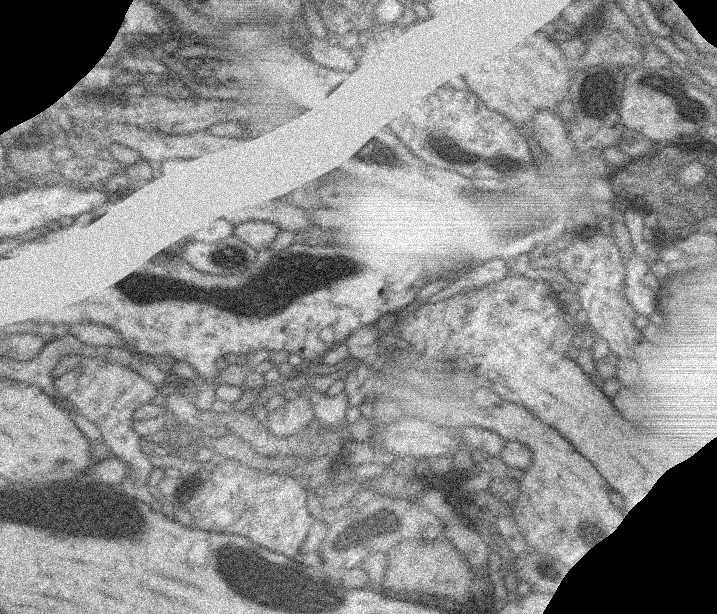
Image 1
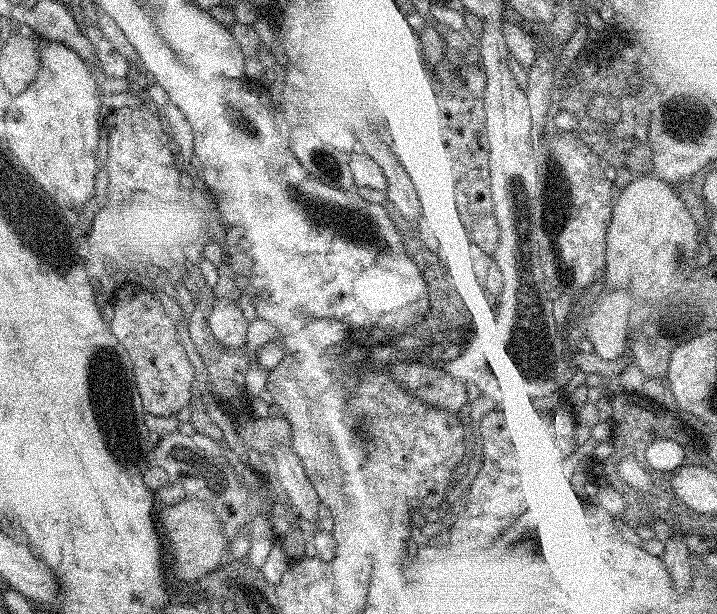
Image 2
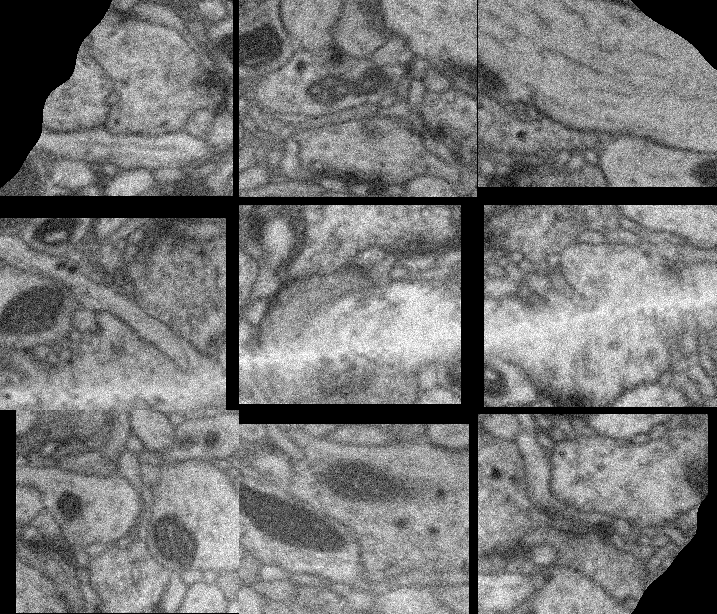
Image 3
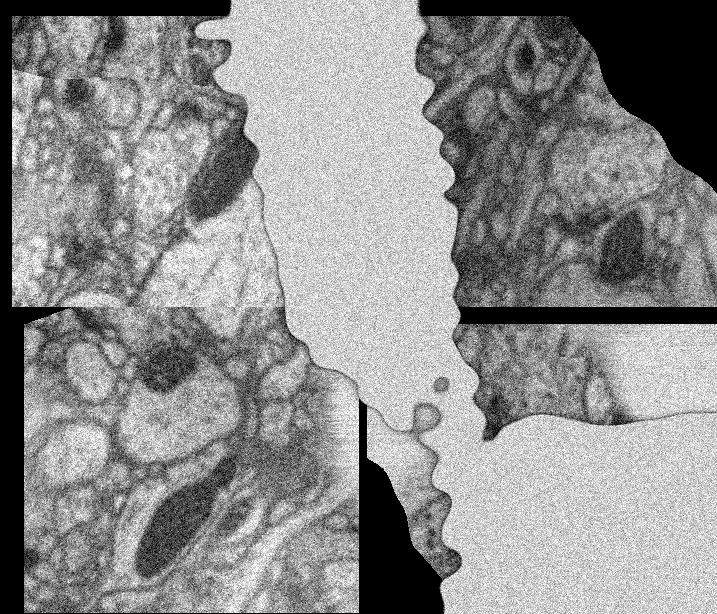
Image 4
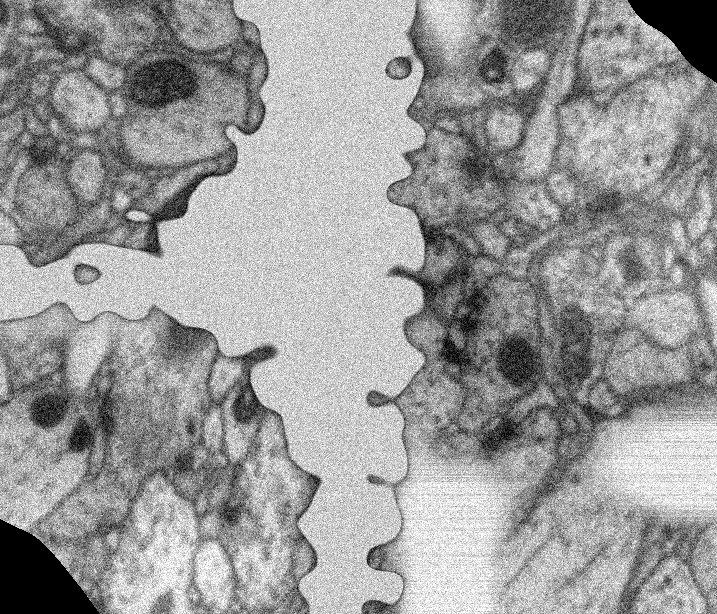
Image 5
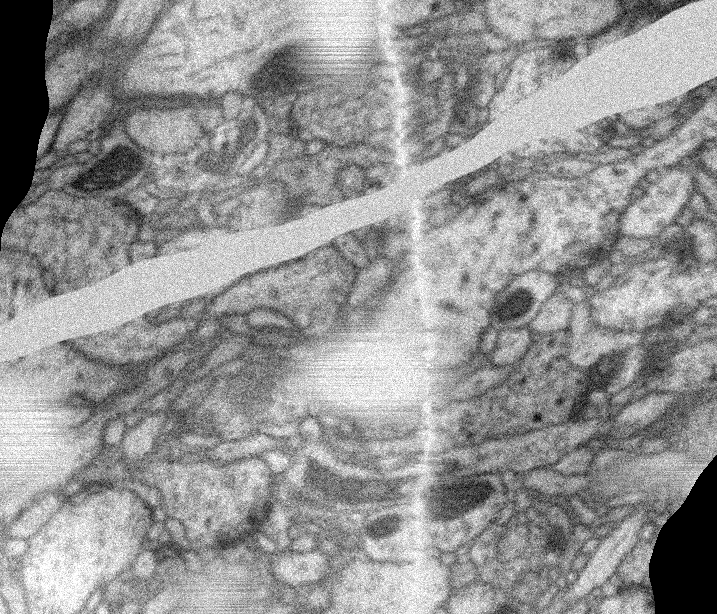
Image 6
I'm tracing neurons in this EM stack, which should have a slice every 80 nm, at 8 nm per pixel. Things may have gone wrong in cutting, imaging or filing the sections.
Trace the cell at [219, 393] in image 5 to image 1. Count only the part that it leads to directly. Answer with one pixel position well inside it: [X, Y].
[257, 236]

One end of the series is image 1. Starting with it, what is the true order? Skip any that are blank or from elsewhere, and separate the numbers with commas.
1, 2, 6, 4, 3, 5

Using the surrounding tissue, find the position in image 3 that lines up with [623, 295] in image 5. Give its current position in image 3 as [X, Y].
[293, 47]

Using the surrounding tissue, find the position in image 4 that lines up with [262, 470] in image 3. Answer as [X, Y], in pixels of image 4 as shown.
[238, 507]

